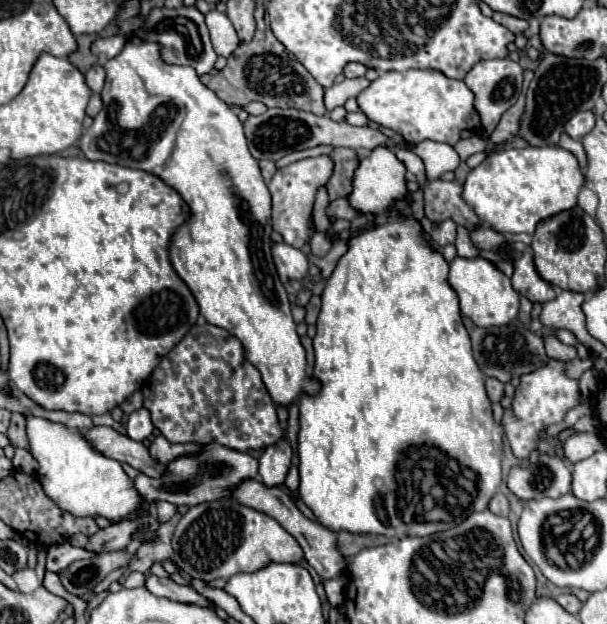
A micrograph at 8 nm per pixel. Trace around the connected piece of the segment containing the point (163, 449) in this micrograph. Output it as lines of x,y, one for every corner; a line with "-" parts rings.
158,435
158,437
152,441
152,445
150,445
152,459
154,459
156,463
162,463
162,465
170,463
172,459
176,459
176,457
180,457
180,455
198,453
198,449
200,449
200,445
196,445
196,443
174,445
174,443
170,443
166,437
162,437
162,435

